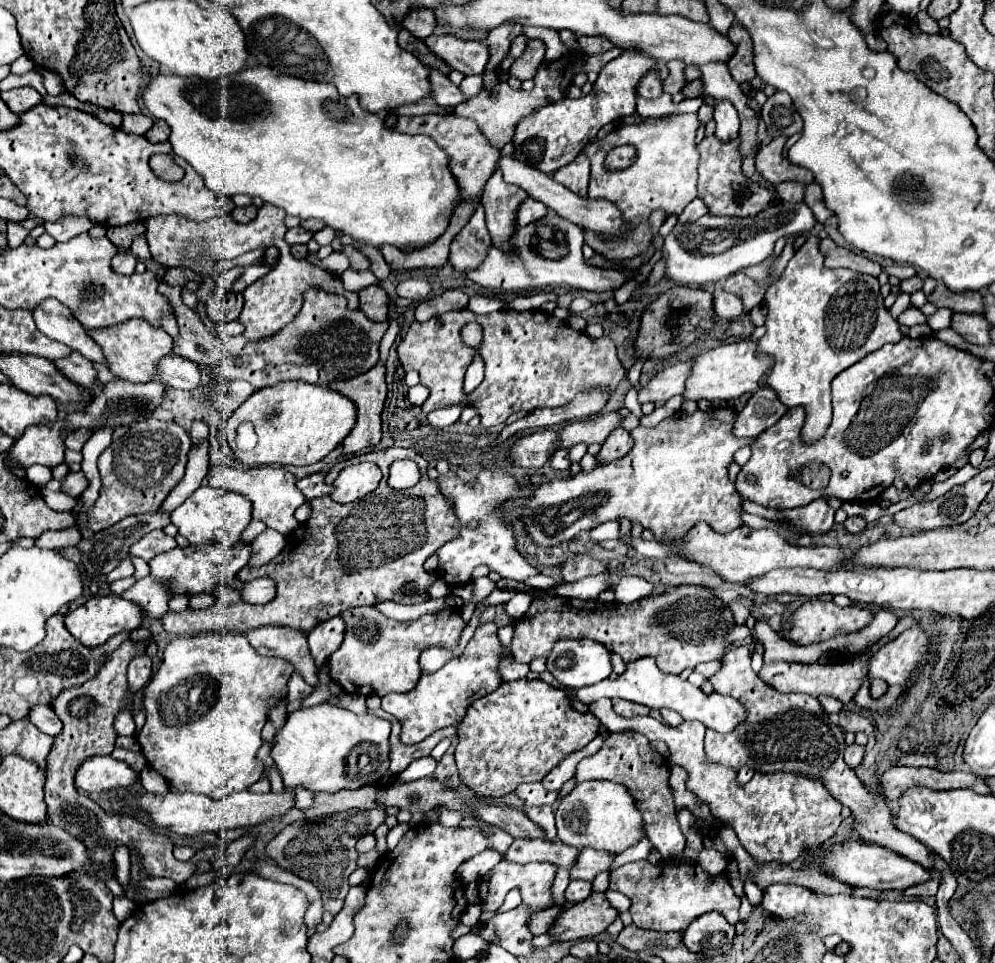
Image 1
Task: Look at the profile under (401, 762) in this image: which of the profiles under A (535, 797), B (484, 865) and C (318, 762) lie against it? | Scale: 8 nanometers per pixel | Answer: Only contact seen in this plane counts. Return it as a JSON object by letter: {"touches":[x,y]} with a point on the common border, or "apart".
{"A":"apart","B":"apart","C":{"touches":[388,736]}}

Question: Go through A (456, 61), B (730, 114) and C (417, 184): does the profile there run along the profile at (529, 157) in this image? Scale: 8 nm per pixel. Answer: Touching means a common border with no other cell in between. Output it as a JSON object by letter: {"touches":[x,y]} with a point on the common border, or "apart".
{"A":"apart","B":"apart","C":"apart"}

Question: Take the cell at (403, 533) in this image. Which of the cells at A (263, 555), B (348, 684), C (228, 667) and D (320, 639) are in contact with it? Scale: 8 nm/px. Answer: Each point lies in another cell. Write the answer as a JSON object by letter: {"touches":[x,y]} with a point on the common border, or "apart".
{"A":{"touches":[273,558]},"B":{"touches":[356,607]},"C":{"touches":[211,631]},"D":{"touches":[323,620]}}

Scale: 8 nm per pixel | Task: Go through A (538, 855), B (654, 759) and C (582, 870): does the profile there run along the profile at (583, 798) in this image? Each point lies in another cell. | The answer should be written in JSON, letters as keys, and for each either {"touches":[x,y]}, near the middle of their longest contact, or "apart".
{"A":{"touches":[568,844]},"B":{"touches":[626,790]},"C":{"touches":[599,849]}}

